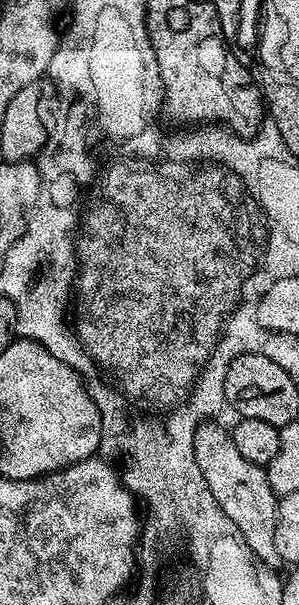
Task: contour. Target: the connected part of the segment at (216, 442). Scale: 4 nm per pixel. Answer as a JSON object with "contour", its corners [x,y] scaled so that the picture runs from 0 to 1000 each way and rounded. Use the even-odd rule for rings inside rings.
{"contour":[[[686,694],[649,714],[649,752],[656,767],[682,787],[682,800],[722,820],[722,833],[749,840],[749,853],[803,873],[803,886],[829,893],[829,906],[883,936],[930,939],[946,934],[936,912],[923,912],[923,840],[933,818],[910,813],[886,775],[803,754],[759,706],[726,704],[726,696]]]}

